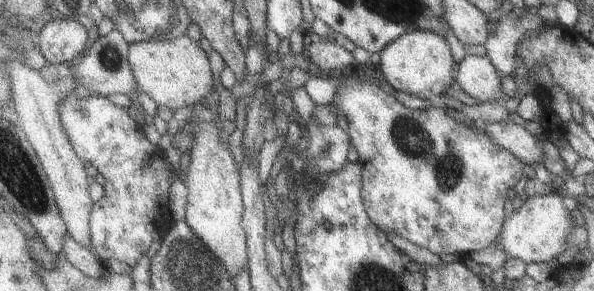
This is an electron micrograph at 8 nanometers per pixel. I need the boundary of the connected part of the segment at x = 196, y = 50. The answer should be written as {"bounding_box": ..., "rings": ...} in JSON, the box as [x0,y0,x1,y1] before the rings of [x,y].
{"bounding_box":[129,35,215,110],"rings":[[[189,35],[177,39],[132,41],[129,62],[135,72],[139,91],[151,96],[160,106],[173,110],[197,104],[215,89],[215,72],[207,50]]]}

